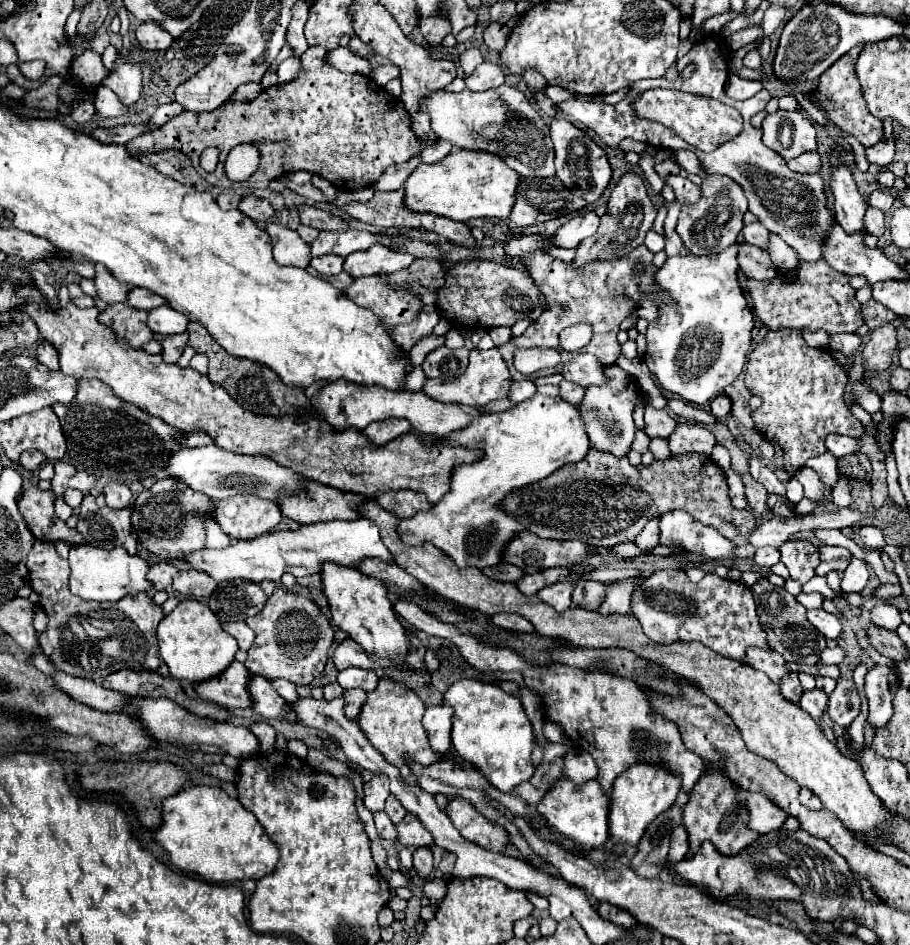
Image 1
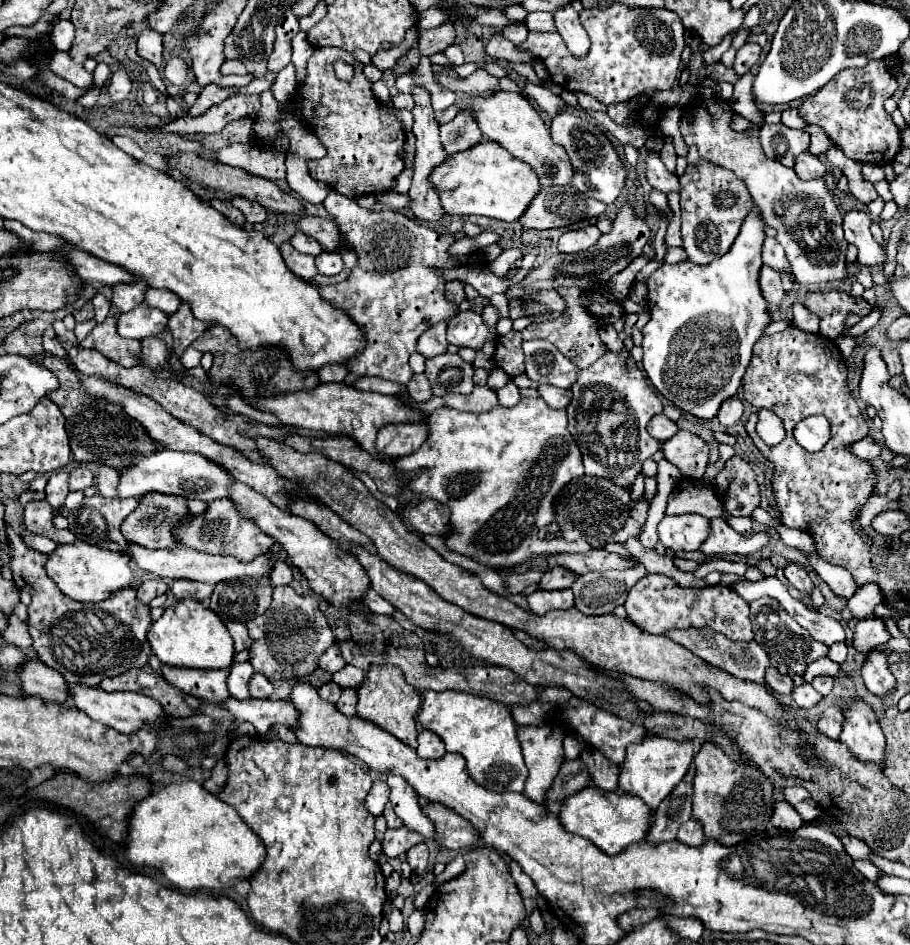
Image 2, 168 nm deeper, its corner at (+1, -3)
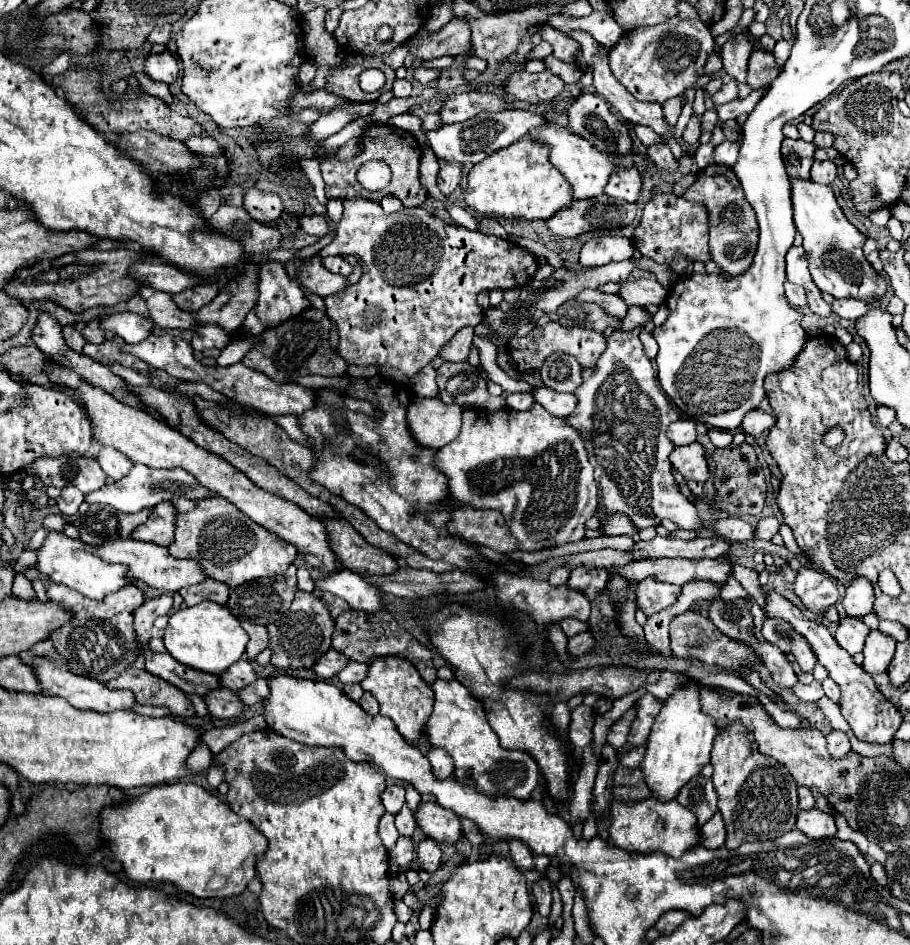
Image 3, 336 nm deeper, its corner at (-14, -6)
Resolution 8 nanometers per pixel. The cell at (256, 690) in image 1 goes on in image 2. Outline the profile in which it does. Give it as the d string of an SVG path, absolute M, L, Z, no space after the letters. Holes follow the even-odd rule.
M233 662L231 664L231 674L229 674L229 694L233 698L251 698L251 692L249 692L249 680L253 676L253 666L249 662L243 662L243 664L237 664Z

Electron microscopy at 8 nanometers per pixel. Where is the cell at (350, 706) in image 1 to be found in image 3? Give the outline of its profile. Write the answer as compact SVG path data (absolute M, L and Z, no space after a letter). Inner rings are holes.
M368 691L362 695L362 699L360 699L358 703L360 703L360 707L362 707L366 713L370 713L370 715L378 715L378 711L380 711L378 701L376 701Z

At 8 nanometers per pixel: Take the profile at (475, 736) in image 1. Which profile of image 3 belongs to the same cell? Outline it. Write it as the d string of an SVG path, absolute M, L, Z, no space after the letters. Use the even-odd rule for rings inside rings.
M436 679L432 683L436 701L432 715L424 725L426 741L432 747L446 749L448 755L454 759L454 777L456 781L464 781L466 777L472 779L476 791L484 793L486 797L516 797L526 801L532 797L532 791L540 783L540 771L536 761L522 751L508 751L500 745L496 733L488 725L486 711L478 699L470 695L470 691L458 683L456 679L442 681Z

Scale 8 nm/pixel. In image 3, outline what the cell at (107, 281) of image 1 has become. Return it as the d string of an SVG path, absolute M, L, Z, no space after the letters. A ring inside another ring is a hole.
M156 291L150 299L146 299L146 303L152 321L162 329L194 329L198 325L194 313L182 311L178 305L174 305L170 293Z

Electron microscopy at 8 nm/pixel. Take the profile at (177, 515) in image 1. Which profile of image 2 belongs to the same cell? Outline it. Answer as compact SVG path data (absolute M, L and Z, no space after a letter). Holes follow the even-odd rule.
M145 494L137 510L131 512L129 518L125 518L125 522L121 524L121 534L133 544L153 550L179 546L177 538L173 538L173 526L177 526L177 522L185 522L185 518L189 518L189 508L185 498L169 498L167 494Z

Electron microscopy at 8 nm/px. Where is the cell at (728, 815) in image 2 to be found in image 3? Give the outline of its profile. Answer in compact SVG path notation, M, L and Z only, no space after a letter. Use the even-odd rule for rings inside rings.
M734 721L718 733L712 749L712 765L712 781L718 791L718 809L724 815L728 831L728 849L736 849L746 841L776 839L796 827L796 781L784 769L784 765L758 753L752 733L748 733L748 729L740 721Z

